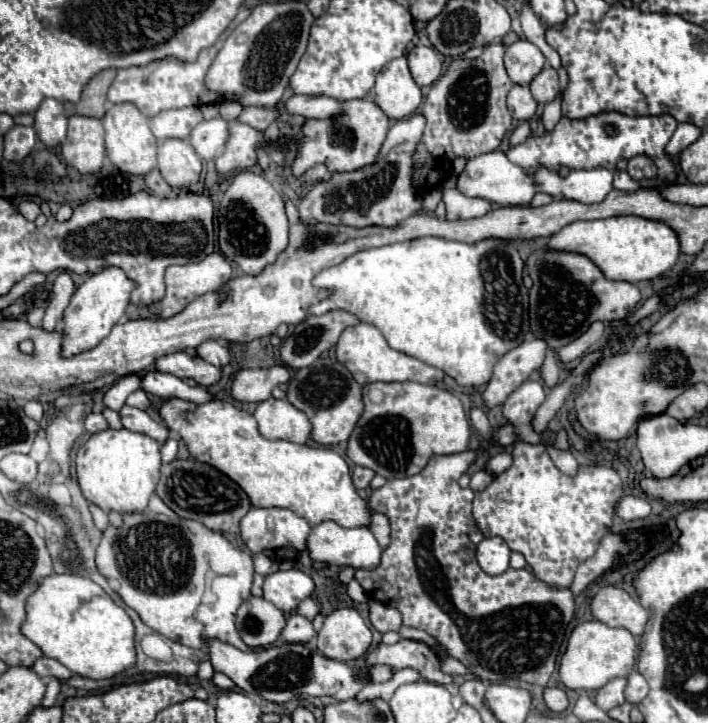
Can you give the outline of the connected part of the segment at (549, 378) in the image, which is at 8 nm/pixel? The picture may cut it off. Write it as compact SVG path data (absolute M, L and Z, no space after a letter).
M552 353L546 357L546 363L542 365L540 371L542 371L542 379L544 379L546 387L552 389L552 387L558 383L558 377L560 377L560 369L558 369L558 365L556 365Z

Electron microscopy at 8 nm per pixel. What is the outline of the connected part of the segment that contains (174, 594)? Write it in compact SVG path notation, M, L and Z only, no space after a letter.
M152 495L146 511L122 517L124 517L122 529L108 527L96 551L98 571L106 579L118 579L120 583L118 595L122 597L122 601L128 607L132 607L150 629L186 647L200 649L204 645L204 639L216 637L224 643L230 643L246 651L248 647L242 643L236 631L236 611L238 611L238 599L240 603L244 603L250 597L250 585L254 575L252 555L236 551L242 553L238 555L240 573L230 573L246 579L242 583L242 595L240 593L216 595L218 601L214 605L208 605L214 607L214 611L208 611L208 617L202 617L200 605L204 595L204 583L206 583L204 577L208 571L208 559L194 533L188 527L184 527L182 519L168 505L164 505L158 495Z

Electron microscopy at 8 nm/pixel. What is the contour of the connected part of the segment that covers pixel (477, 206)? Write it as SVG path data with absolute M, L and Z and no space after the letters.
M454 175L442 185L442 201L446 205L446 219L476 219L492 209L490 201L486 199L462 195L458 191Z

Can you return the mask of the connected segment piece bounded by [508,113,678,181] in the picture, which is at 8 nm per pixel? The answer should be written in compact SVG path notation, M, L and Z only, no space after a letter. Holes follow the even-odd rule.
M602 113L598 117L588 117L588 119L566 119L562 117L552 133L546 133L542 137L528 137L524 143L512 147L508 151L508 159L524 169L534 169L534 167L550 167L558 169L560 165L566 165L570 169L614 169L616 161L620 157L630 159L634 155L648 155L656 161L658 165L658 177L662 181L674 181L674 165L670 157L664 153L664 145L668 143L670 135L676 131L678 123L670 115L660 115L660 117L628 117L628 115L618 115L618 113ZM606 125L616 127L612 135L608 135Z

